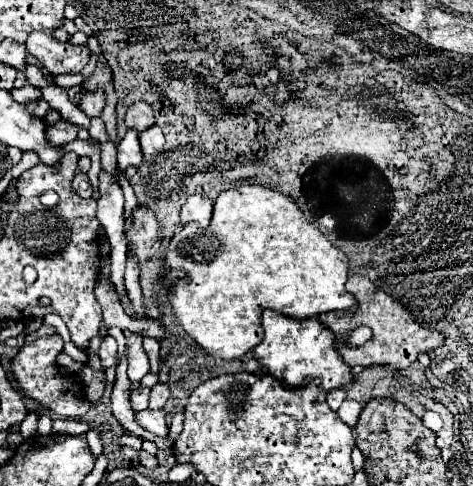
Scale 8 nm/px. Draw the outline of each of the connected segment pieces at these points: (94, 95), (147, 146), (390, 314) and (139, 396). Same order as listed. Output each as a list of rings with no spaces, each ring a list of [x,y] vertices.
[[[96,89],[96,91],[84,91],[78,107],[88,115],[88,117],[100,117],[102,109],[106,105],[106,95],[104,89]]]
[[[152,125],[146,131],[140,131],[140,145],[142,145],[144,159],[150,159],[156,153],[160,153],[162,151],[162,145],[164,145],[162,129],[158,125]]]
[[[364,275],[350,276],[345,287],[358,301],[356,311],[322,313],[318,319],[328,329],[332,329],[338,335],[338,339],[342,339],[342,335],[348,335],[348,331],[352,331],[358,325],[366,325],[366,327],[372,329],[372,333],[374,333],[372,339],[366,341],[362,347],[346,347],[346,345],[342,345],[342,341],[338,343],[338,351],[342,353],[344,361],[350,367],[390,365],[394,369],[406,369],[406,367],[410,367],[410,363],[416,361],[418,353],[430,353],[444,343],[446,335],[442,331],[422,327],[418,321],[412,319],[410,311],[400,301],[394,301],[390,295],[386,295],[380,289],[374,289],[374,283],[368,277],[364,277]]]
[[[138,387],[132,391],[132,409],[134,411],[144,411],[148,407],[148,397],[150,397],[150,387]]]

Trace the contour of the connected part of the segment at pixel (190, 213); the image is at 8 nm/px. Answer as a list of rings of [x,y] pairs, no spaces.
[[[190,195],[180,211],[180,221],[184,225],[196,223],[200,227],[208,227],[210,217],[212,217],[212,205],[214,205],[214,201],[208,199],[206,195]]]

